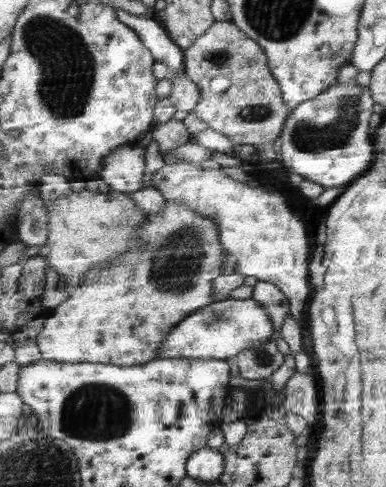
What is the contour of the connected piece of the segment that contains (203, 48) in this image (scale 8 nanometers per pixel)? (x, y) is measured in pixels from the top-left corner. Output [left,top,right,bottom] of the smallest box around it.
[185,20,292,160]

